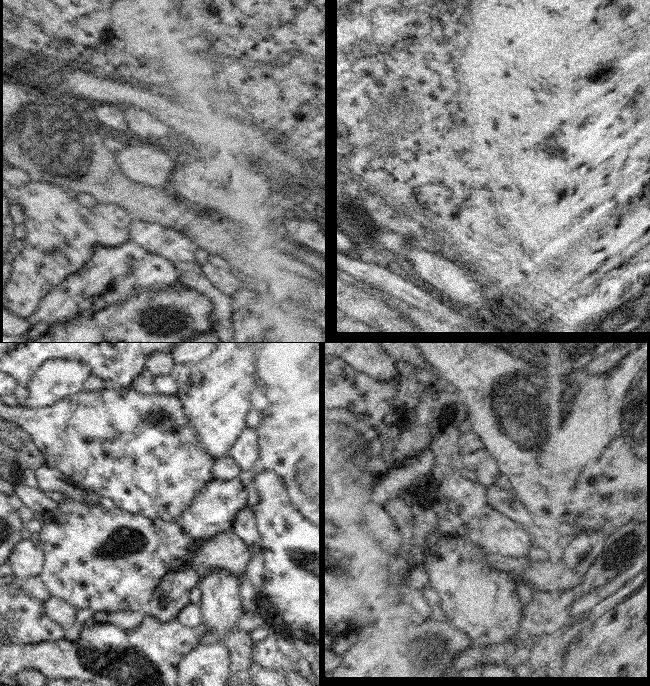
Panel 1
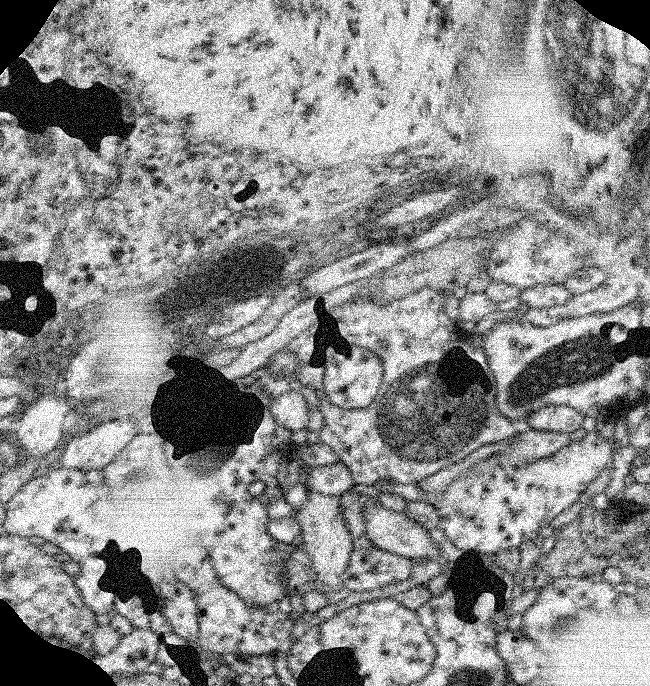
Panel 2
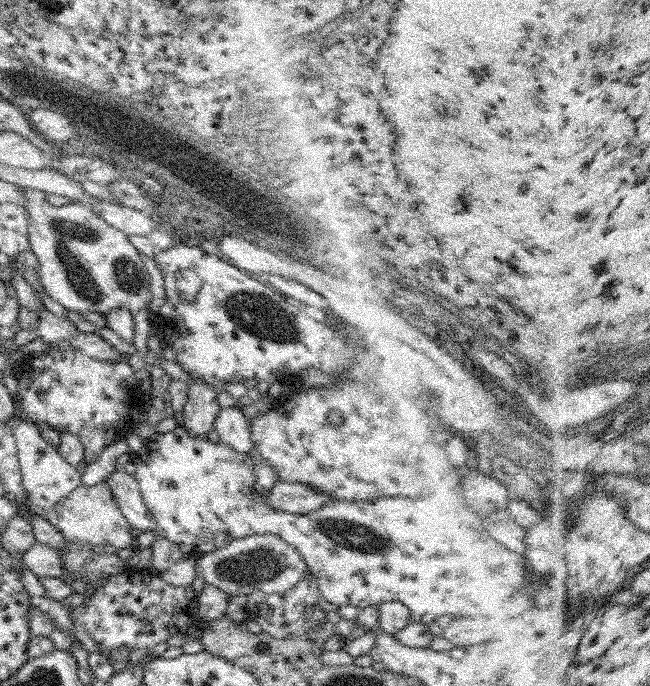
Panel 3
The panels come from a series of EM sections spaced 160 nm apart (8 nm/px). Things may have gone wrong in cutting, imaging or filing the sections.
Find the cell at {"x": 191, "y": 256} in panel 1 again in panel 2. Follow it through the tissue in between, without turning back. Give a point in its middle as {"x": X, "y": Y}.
{"x": 94, "y": 450}

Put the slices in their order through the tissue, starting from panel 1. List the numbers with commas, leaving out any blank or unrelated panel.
1, 2, 3

